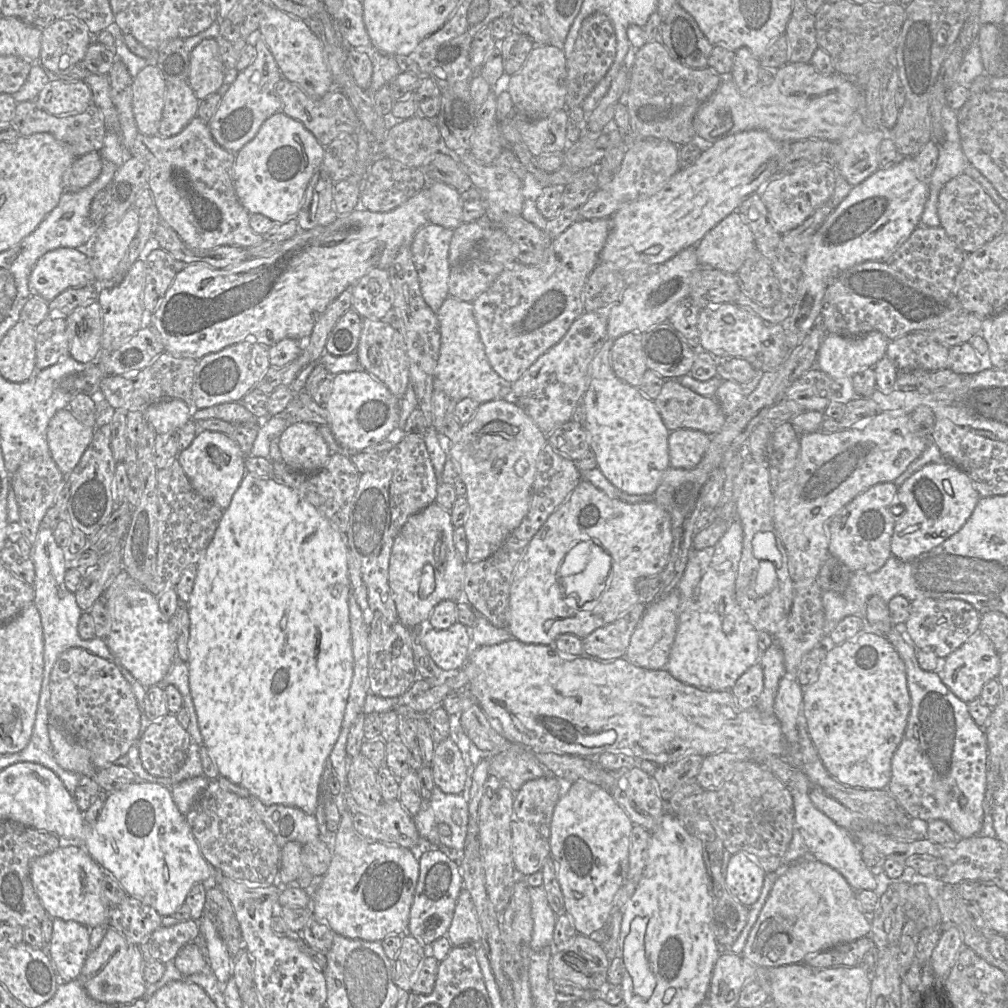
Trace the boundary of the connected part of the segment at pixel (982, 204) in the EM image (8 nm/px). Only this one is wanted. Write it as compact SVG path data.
M966 173L946 183L938 200L940 226L964 252L972 252L983 246L1002 230L1006 216L984 188Z

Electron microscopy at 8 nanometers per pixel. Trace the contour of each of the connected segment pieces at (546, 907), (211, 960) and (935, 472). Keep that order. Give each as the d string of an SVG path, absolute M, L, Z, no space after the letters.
M542 886L530 887L533 933L530 942L531 950L552 947L553 932L557 915L550 907L545 889Z
M203 913L198 923L200 937L204 939L209 967L215 978L223 986L232 978L232 957L212 922L212 915L208 918Z
M950 462L930 463L922 467L898 487L897 498L903 514L897 518L891 538L891 553L901 561L910 561L937 547L958 532L971 516L980 495L971 479Z

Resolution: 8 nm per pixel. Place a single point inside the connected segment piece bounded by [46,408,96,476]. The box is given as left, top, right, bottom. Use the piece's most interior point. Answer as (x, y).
(67, 438)

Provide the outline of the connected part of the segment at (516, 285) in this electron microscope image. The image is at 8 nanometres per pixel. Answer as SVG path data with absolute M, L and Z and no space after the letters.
M611 217L593 220L579 219L552 240L542 262L509 265L492 285L473 302L480 339L493 370L512 383L549 348L558 343L573 321L584 312L582 291L592 270L600 263L600 253L611 229Z

